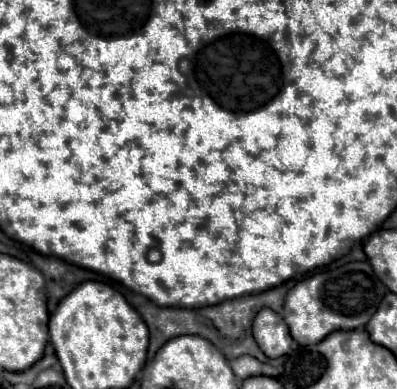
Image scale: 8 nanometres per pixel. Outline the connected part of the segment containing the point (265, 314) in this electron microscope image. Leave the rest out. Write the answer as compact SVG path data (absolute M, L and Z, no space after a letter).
M260 309L254 319L254 339L266 357L282 357L290 351L292 337L284 319L272 309Z

